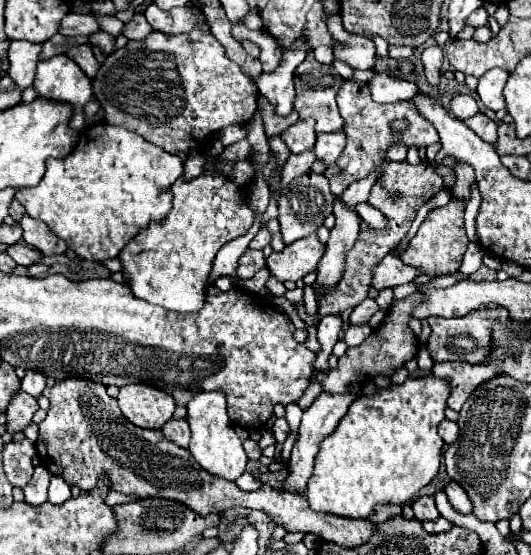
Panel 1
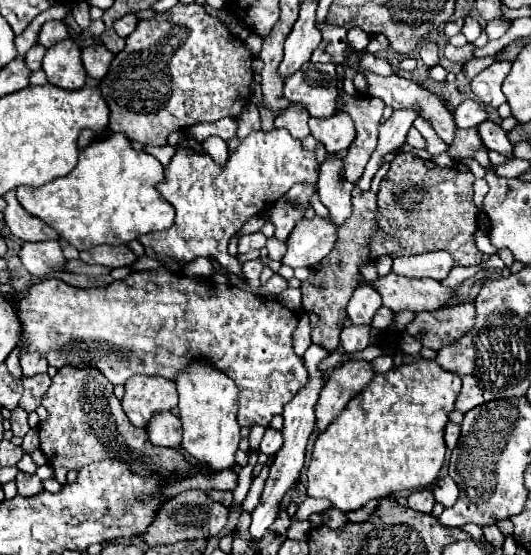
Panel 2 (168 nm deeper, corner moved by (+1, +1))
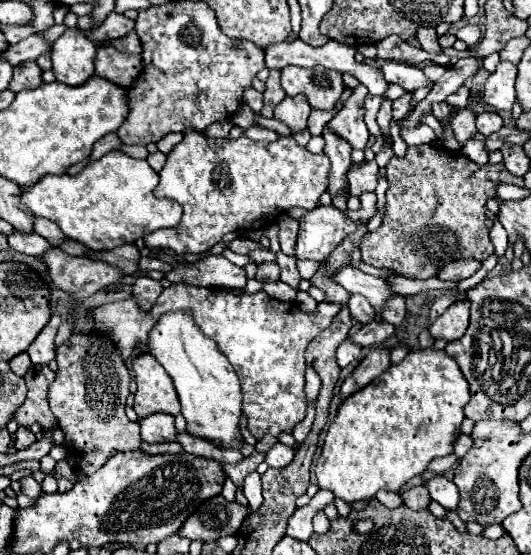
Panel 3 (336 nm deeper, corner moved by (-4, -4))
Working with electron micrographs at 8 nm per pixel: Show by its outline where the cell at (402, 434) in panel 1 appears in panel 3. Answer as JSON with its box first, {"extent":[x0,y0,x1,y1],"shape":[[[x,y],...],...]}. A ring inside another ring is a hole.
{"extent":[314,347,468,503],"shape":[[[434,347],[408,353],[402,363],[392,365],[378,381],[342,401],[338,415],[326,433],[326,441],[314,469],[318,487],[332,491],[336,499],[346,503],[372,499],[382,489],[398,491],[406,481],[422,475],[434,457],[452,453],[452,445],[460,435],[460,423],[464,419],[462,409],[468,401],[468,383],[454,359],[450,359],[444,351],[436,351]]]}

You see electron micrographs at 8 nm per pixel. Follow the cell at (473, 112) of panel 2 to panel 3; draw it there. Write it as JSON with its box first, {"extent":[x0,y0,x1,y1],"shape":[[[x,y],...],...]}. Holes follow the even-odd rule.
{"extent":[476,111,502,135],"shape":[[[488,111],[478,113],[476,115],[476,127],[478,127],[478,131],[482,135],[494,133],[494,131],[498,131],[502,127],[502,117],[498,113],[488,113]]]}

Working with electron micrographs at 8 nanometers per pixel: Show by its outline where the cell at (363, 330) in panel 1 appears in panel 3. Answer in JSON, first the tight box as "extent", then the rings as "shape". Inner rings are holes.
{"extent":[336,339,362,367],"shape":[[[346,339],[340,347],[338,347],[338,353],[336,353],[336,359],[338,359],[338,365],[340,367],[346,367],[348,363],[352,363],[354,359],[358,359],[362,353],[362,345]]]}

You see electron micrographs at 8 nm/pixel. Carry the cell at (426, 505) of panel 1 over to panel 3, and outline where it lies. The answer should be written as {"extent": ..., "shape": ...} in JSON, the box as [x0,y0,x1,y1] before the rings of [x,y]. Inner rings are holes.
{"extent":[402,485,430,511],"shape":[[[424,485],[420,487],[412,487],[410,491],[402,493],[402,499],[404,499],[404,505],[410,507],[412,511],[420,511],[420,509],[426,509],[430,505],[430,493]]]}

